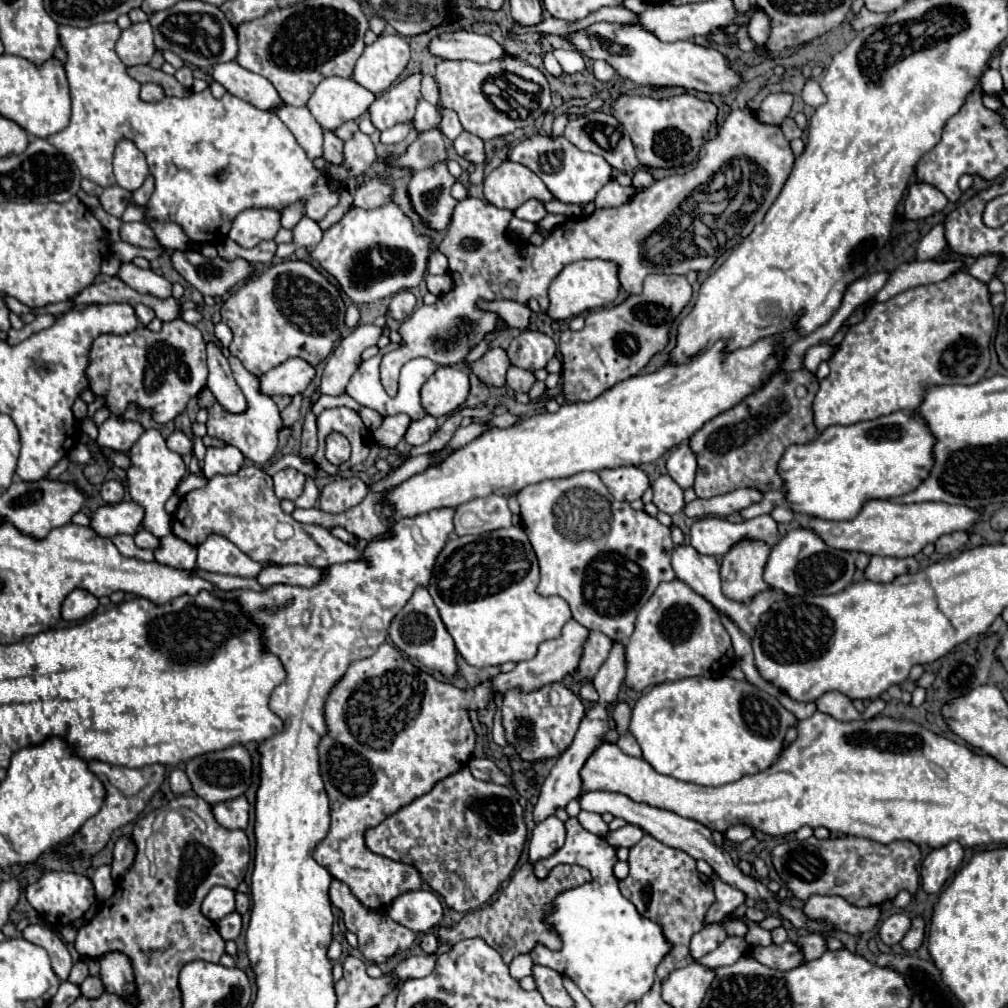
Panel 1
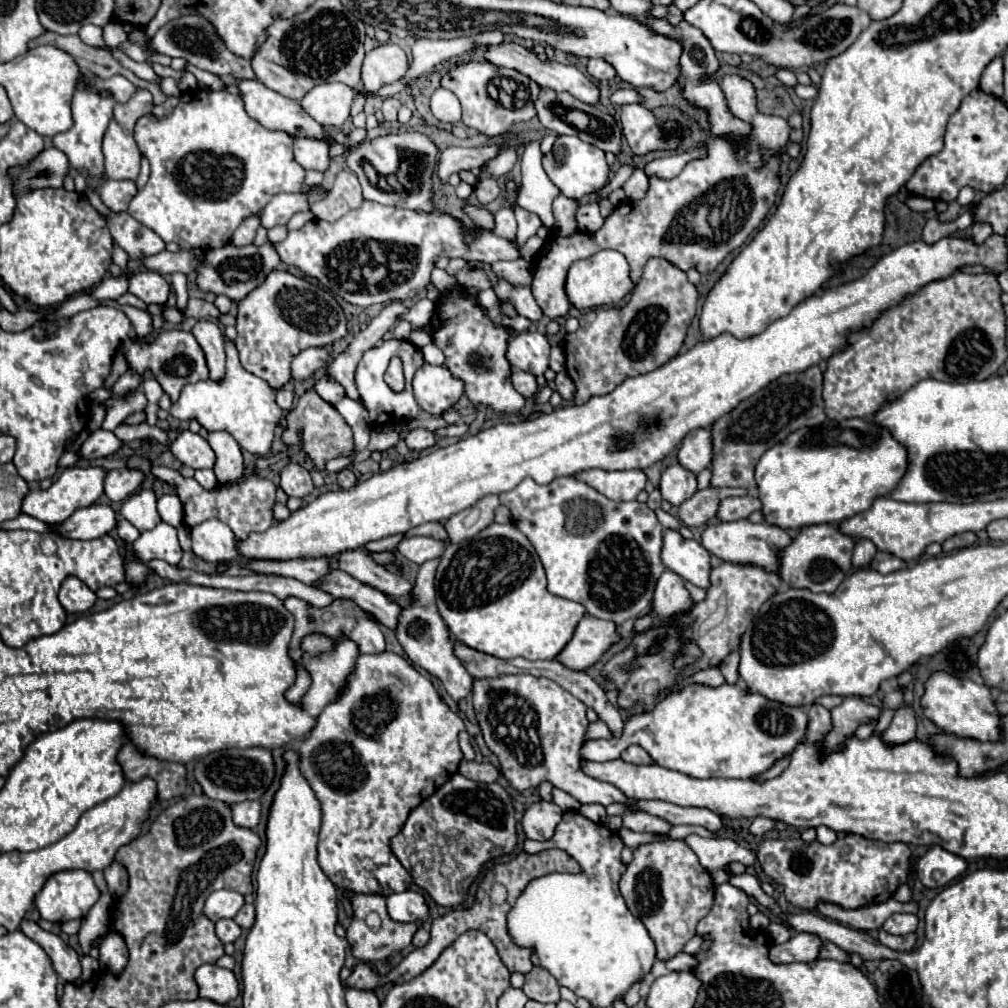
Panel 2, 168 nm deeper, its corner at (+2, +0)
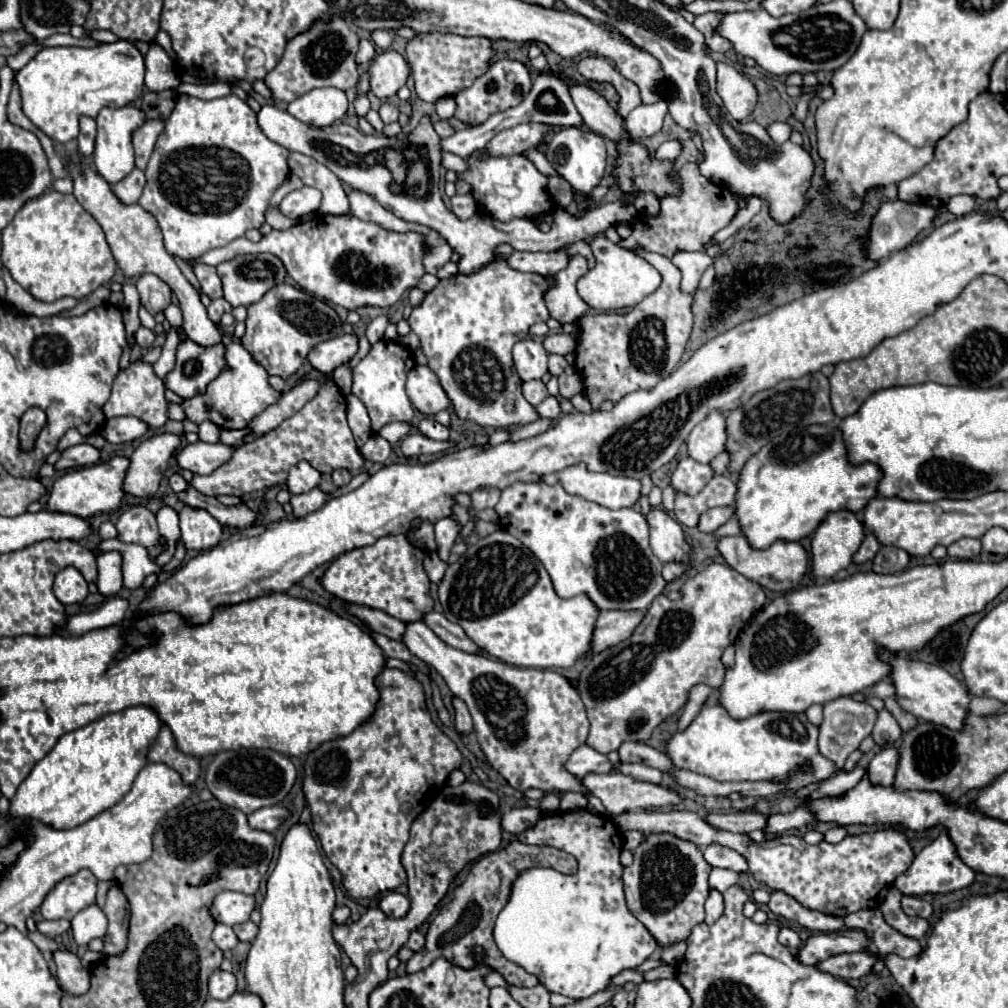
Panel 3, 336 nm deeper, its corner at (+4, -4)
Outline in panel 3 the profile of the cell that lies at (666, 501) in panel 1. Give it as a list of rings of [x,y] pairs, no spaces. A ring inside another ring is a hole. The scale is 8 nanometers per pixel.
[[[690,457],[680,459],[676,471],[672,473],[672,481],[670,485],[678,491],[678,493],[686,493],[686,495],[698,495],[702,491],[702,487],[714,477],[710,465],[702,465]]]

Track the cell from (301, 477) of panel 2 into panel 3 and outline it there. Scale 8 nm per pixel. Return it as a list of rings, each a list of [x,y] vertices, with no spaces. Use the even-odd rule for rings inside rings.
[[[300,461],[298,465],[294,465],[286,479],[286,487],[288,487],[290,495],[308,493],[318,483],[320,483],[320,473],[314,467],[310,467],[306,461]]]

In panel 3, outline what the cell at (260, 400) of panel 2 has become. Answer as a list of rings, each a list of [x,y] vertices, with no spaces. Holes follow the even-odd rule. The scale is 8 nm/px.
[[[228,343],[224,351],[224,371],[206,387],[202,395],[196,395],[192,399],[182,401],[182,409],[186,413],[186,419],[194,423],[212,421],[220,429],[236,429],[236,427],[248,427],[248,423],[264,411],[264,407],[270,407],[280,399],[280,393],[274,391],[268,383],[268,373],[264,367],[252,361],[250,353],[240,343]]]

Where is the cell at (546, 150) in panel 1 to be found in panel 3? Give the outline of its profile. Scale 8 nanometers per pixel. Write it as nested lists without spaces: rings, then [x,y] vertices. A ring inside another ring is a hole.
[[[566,127],[554,133],[554,137],[548,143],[546,149],[546,159],[554,167],[554,171],[564,177],[576,193],[588,195],[604,177],[606,169],[606,145],[604,139],[588,129],[576,129],[576,127]]]

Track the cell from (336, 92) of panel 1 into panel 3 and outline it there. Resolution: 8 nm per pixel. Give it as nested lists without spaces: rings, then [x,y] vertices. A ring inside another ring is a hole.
[[[336,87],[312,89],[306,95],[292,101],[286,107],[286,111],[308,125],[328,127],[346,115],[348,97],[344,91],[340,91]]]

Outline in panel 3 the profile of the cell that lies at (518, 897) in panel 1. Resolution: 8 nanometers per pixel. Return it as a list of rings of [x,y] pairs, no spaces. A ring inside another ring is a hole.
[[[512,841],[506,849],[502,851],[494,851],[484,855],[482,859],[478,859],[472,865],[470,875],[466,877],[466,881],[454,891],[454,899],[442,907],[438,911],[438,915],[432,919],[428,933],[426,933],[426,945],[422,951],[414,953],[414,957],[406,963],[406,973],[416,973],[426,969],[434,959],[438,957],[448,957],[452,963],[462,965],[462,967],[472,967],[472,959],[470,959],[470,949],[474,945],[484,947],[486,951],[486,965],[490,965],[494,971],[498,971],[510,985],[516,987],[534,987],[538,983],[538,979],[534,975],[530,975],[528,971],[524,971],[520,965],[504,959],[504,955],[498,951],[494,937],[492,937],[492,927],[494,927],[494,913],[498,917],[500,909],[504,907],[504,901],[508,899],[510,891],[512,891],[512,883],[516,881],[516,877],[532,867],[552,867],[564,875],[574,875],[578,865],[576,859],[560,849],[554,847],[538,847],[538,845],[524,845],[520,841]],[[494,889],[502,889],[500,899],[494,901],[490,895]]]

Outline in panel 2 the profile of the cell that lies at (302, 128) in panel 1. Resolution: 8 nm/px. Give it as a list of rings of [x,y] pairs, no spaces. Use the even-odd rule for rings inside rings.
[[[294,139],[294,159],[306,171],[316,169],[320,173],[326,173],[330,165],[328,145],[318,143],[318,139]]]

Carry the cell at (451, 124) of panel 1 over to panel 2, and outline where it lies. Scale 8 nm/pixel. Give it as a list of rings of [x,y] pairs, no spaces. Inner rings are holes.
[[[436,89],[432,95],[432,113],[442,123],[460,123],[460,101],[448,89]]]

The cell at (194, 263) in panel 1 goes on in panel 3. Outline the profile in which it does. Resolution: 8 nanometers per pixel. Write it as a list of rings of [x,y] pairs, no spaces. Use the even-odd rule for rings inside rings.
[[[240,255],[216,267],[222,279],[224,299],[232,307],[256,303],[268,289],[282,283],[286,269],[274,255]]]

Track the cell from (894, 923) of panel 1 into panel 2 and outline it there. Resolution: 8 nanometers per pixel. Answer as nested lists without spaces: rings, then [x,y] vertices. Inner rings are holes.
[[[896,913],[896,915],[888,917],[882,927],[892,935],[908,935],[908,933],[916,931],[918,917],[910,915],[910,913]]]

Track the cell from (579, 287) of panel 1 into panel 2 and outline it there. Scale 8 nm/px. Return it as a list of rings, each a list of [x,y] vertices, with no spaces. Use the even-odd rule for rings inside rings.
[[[602,249],[590,259],[576,261],[566,279],[566,293],[572,301],[572,305],[580,311],[592,309],[592,307],[602,307],[602,305],[616,305],[620,303],[630,291],[634,289],[634,281],[630,277],[630,265],[626,257],[614,249]]]

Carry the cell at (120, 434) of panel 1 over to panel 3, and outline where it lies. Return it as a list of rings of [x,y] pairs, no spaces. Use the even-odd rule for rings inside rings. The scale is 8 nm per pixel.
[[[80,443],[74,447],[68,447],[62,457],[56,461],[56,469],[72,469],[72,467],[86,467],[100,461],[100,449],[88,443]]]

